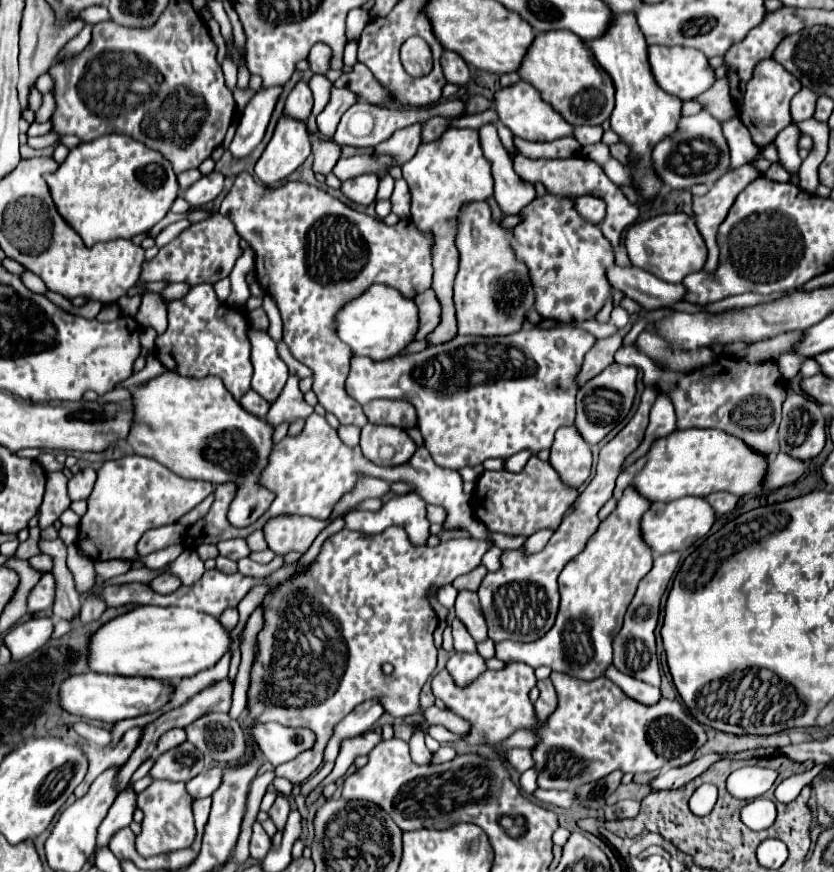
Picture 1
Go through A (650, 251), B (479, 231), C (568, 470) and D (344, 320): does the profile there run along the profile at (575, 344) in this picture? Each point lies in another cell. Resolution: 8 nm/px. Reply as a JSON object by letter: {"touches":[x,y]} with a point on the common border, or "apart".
{"A":"apart","B":{"touches":[493,335]},"C":{"touches":[555,433]},"D":{"touches":[375,359]}}

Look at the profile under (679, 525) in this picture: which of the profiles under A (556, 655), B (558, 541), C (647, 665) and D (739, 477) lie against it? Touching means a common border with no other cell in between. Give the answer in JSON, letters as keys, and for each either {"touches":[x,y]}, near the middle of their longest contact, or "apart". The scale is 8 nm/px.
{"A":{"touches":[640,531]},"B":"apart","C":{"touches":[668,552]},"D":{"touches":[680,498]}}

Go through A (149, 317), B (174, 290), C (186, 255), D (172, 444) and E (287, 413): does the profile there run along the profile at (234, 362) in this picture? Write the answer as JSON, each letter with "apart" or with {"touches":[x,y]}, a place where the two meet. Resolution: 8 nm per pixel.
{"A":{"touches":[166,316]},"B":{"touches":[177,297]},"C":{"touches":[202,283]},"D":{"touches":[204,378]},"E":"apart"}

